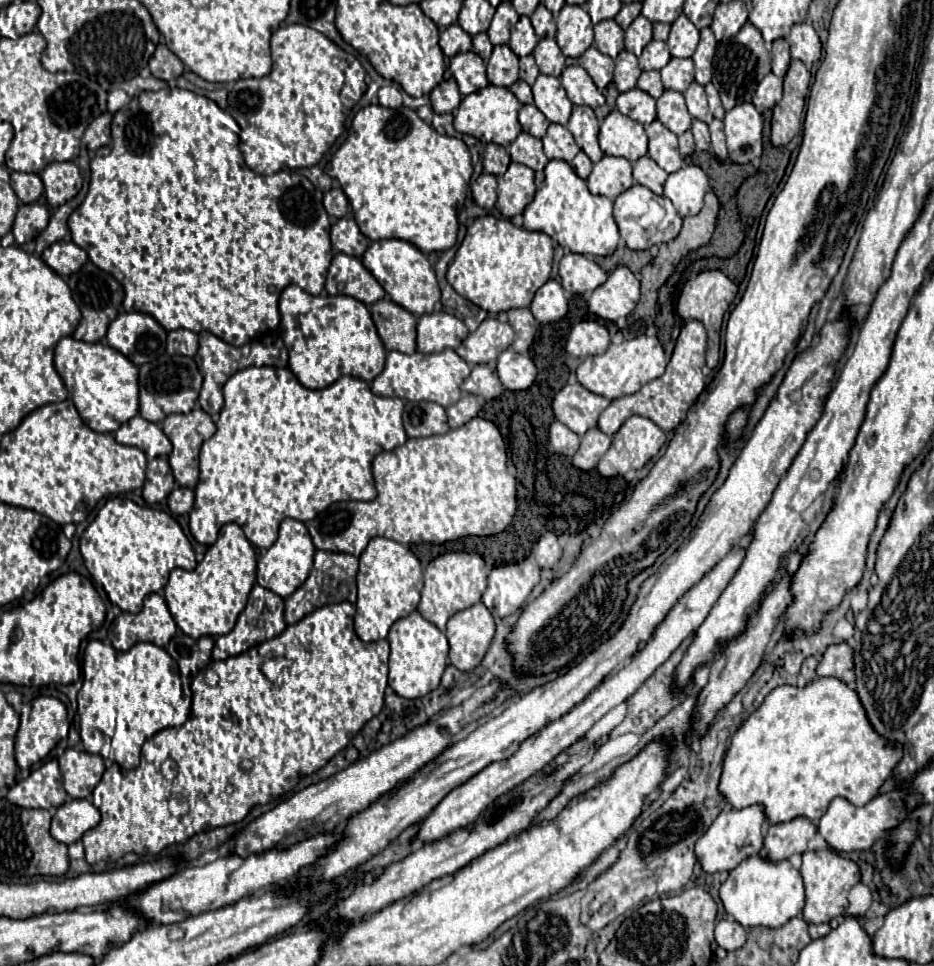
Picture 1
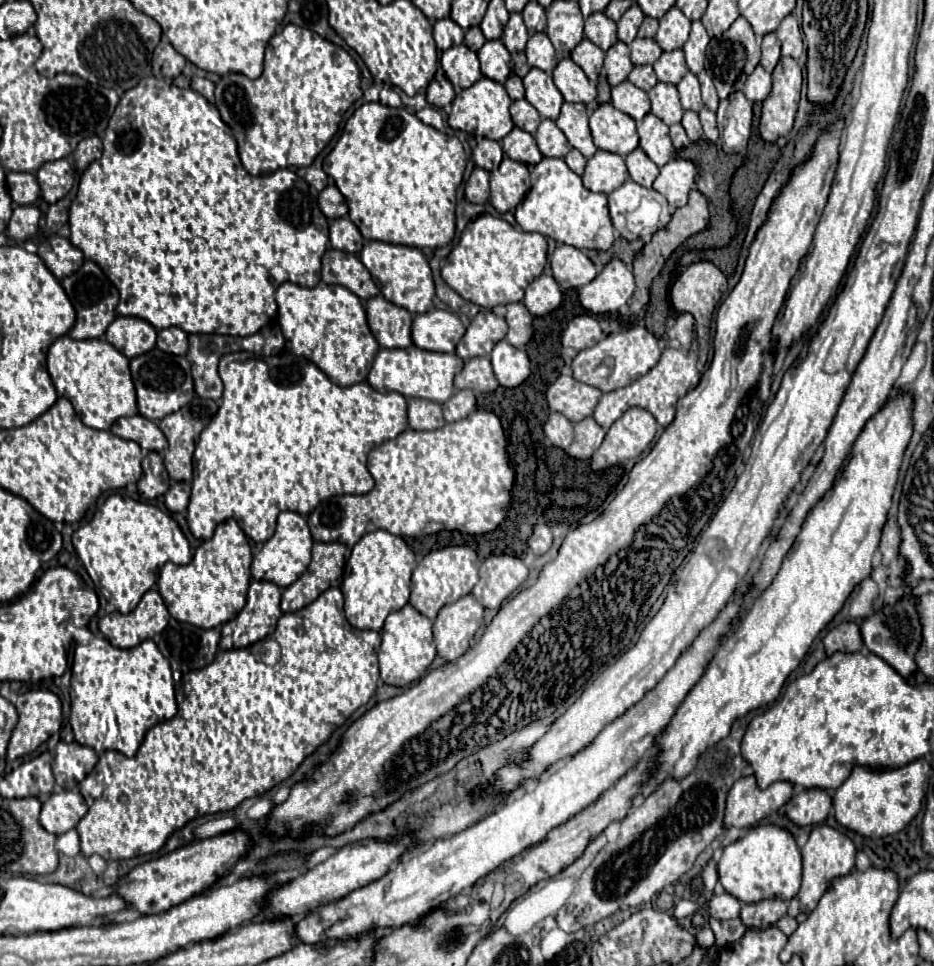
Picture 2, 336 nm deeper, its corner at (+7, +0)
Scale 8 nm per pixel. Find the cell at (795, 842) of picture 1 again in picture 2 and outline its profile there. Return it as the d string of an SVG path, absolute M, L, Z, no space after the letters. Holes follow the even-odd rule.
M797 790L785 804L785 816L795 826L821 824L831 810L831 796L825 790Z

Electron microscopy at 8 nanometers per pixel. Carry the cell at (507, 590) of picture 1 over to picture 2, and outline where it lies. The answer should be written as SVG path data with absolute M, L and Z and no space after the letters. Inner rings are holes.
M489 556L479 568L479 576L473 596L485 608L497 610L527 580L527 566L515 556Z

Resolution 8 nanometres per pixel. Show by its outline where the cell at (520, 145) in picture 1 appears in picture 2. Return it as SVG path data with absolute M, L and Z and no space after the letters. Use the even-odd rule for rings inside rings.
M513 128L501 140L501 148L511 160L517 160L517 162L523 162L523 164L531 164L533 166L533 164L543 160L543 154L539 152L535 138L529 132L521 130L521 128Z

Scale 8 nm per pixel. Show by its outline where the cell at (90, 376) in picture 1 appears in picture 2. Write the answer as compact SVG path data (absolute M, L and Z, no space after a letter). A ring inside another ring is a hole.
M57 338L47 352L47 370L57 388L57 394L71 400L77 416L89 428L109 430L115 420L137 414L135 388L129 374L129 360L103 338Z

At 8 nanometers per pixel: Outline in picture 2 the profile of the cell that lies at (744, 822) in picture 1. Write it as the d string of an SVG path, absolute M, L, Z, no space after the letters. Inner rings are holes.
M755 776L739 778L727 794L723 826L749 830L763 818L775 814L791 794L793 786L789 782L775 782L769 788L759 790Z

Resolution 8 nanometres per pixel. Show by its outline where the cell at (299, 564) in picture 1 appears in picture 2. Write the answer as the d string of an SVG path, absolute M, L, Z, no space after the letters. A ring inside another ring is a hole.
M281 512L277 518L275 534L263 544L261 552L253 556L251 576L255 580L267 580L277 584L279 588L287 588L307 570L311 562L311 548L313 548L313 538L309 534L309 526L305 518L297 512Z

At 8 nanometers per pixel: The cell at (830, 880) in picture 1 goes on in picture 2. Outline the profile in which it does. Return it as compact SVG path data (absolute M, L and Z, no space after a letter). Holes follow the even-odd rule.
M815 826L809 834L807 844L801 848L803 856L803 884L797 894L801 912L811 912L817 906L817 900L829 890L829 884L837 876L847 876L855 868L855 844L843 834L829 826Z

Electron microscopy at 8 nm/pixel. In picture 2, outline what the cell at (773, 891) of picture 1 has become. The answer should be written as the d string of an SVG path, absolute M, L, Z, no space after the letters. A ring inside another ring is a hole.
M777 826L751 828L743 838L723 848L721 860L717 862L719 884L727 894L735 896L745 904L757 904L761 900L791 900L801 888L801 858L793 836Z

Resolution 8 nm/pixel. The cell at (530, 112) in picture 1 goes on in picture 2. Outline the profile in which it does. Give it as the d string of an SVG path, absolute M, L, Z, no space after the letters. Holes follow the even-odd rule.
M515 100L511 104L511 118L513 118L517 128L521 128L521 130L525 130L529 134L535 134L537 126L541 124L539 112L527 100Z

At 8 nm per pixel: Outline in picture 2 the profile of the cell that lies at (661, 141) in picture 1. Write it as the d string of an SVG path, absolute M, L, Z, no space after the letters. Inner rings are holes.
M647 114L639 126L639 148L661 168L673 156L673 144L669 138L669 126L663 124L657 116Z

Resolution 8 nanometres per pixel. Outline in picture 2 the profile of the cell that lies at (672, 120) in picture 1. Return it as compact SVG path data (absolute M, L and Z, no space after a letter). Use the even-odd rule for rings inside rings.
M655 84L649 90L649 100L651 100L651 114L663 120L667 126L677 124L683 118L683 106L679 102L677 88L673 84Z

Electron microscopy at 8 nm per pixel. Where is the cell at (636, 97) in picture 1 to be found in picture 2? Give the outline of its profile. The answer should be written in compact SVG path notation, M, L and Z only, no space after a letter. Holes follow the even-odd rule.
M625 80L625 82L621 82L621 84L617 84L613 90L611 90L611 104L617 108L617 110L621 110L621 112L625 112L625 114L629 114L633 120L641 120L645 114L649 114L649 98L647 98L647 94L641 90L641 88L637 88L637 86L633 86L629 80Z

